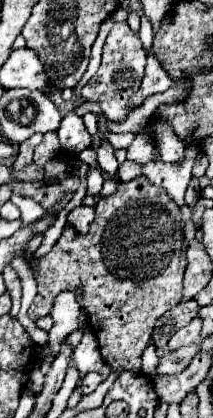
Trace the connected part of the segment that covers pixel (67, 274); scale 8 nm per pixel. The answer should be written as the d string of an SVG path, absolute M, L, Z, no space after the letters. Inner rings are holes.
M144 180L120 182L112 196L100 198L96 204L96 218L86 236L80 236L74 228L64 228L64 234L56 246L40 260L40 268L34 274L38 282L38 296L32 302L28 316L36 322L52 312L52 302L56 294L70 290L80 292L80 304L86 310L88 328L98 340L98 348L106 364L114 372L140 372L142 352L150 342L156 320L180 304L182 300L182 278L186 270L186 240L182 234L180 208L174 204L170 194L162 188L144 188Z

